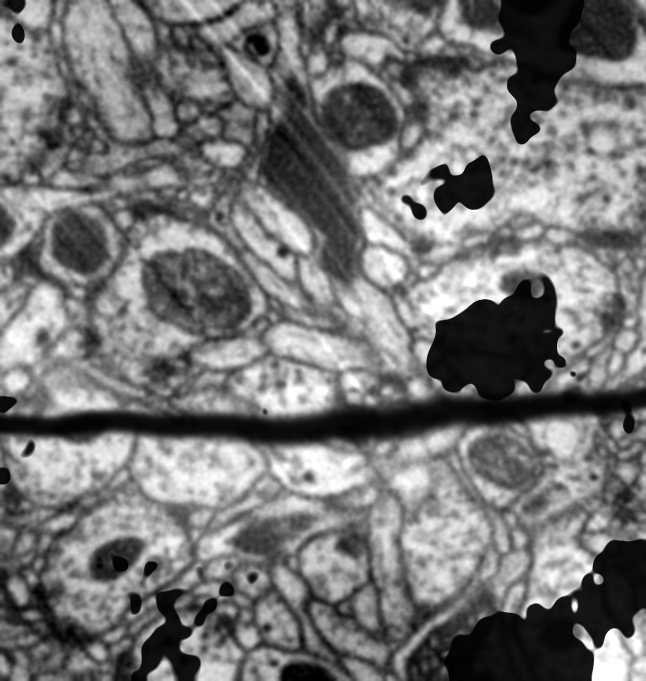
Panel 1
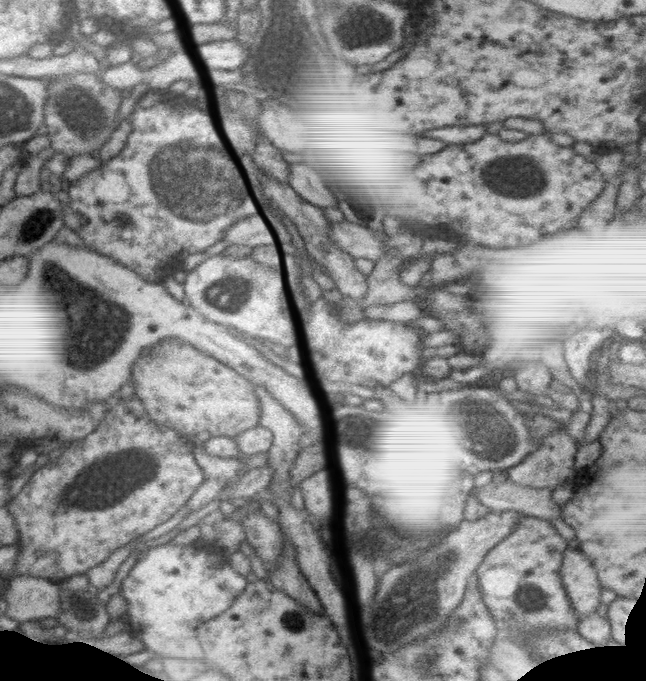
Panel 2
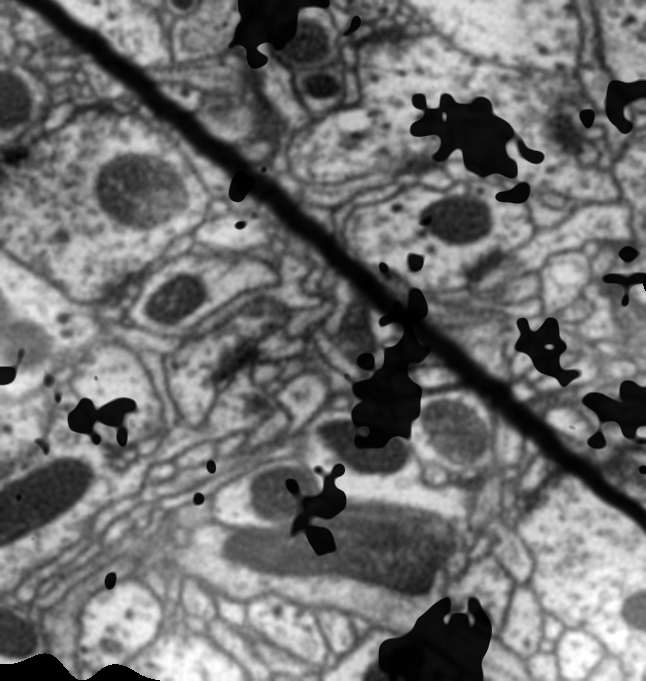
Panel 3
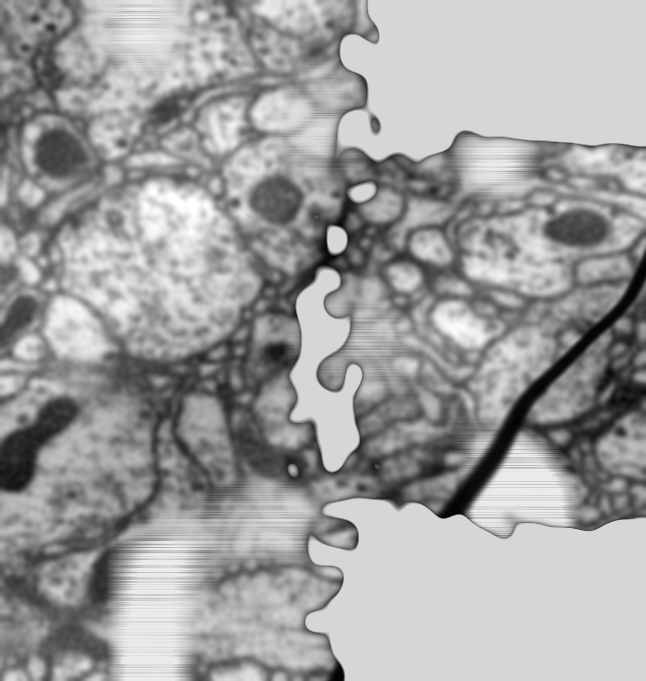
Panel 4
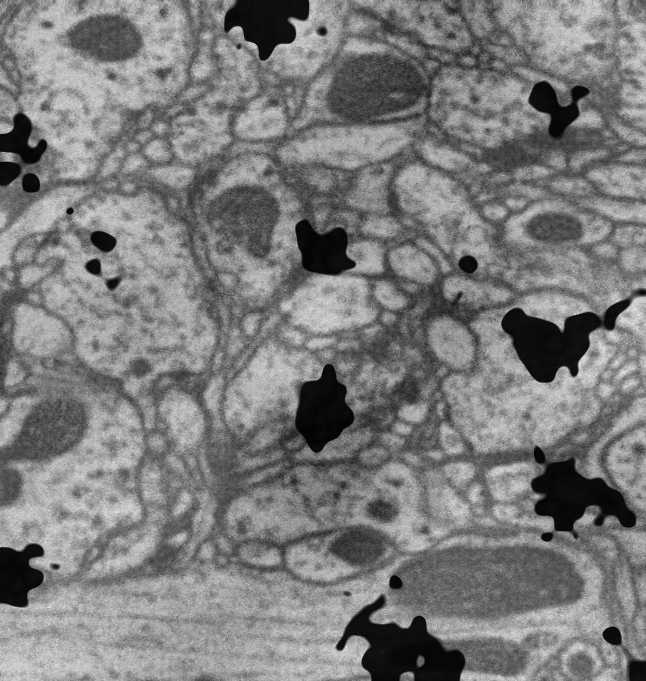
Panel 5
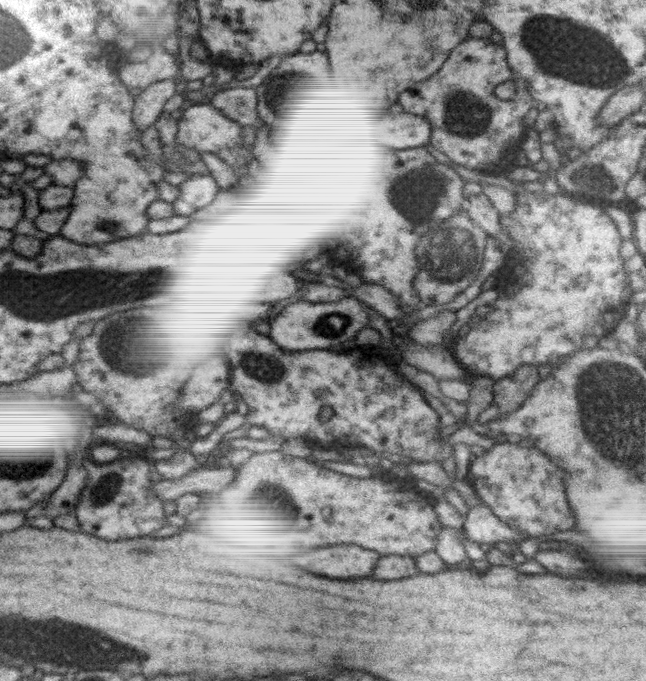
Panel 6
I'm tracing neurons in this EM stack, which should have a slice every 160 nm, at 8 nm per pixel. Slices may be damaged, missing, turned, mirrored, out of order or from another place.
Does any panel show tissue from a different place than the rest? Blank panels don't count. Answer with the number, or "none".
none

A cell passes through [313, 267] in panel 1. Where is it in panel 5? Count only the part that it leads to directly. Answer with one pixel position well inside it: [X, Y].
[384, 294]

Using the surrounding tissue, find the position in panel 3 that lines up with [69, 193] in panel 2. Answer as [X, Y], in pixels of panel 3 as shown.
[2, 210]

